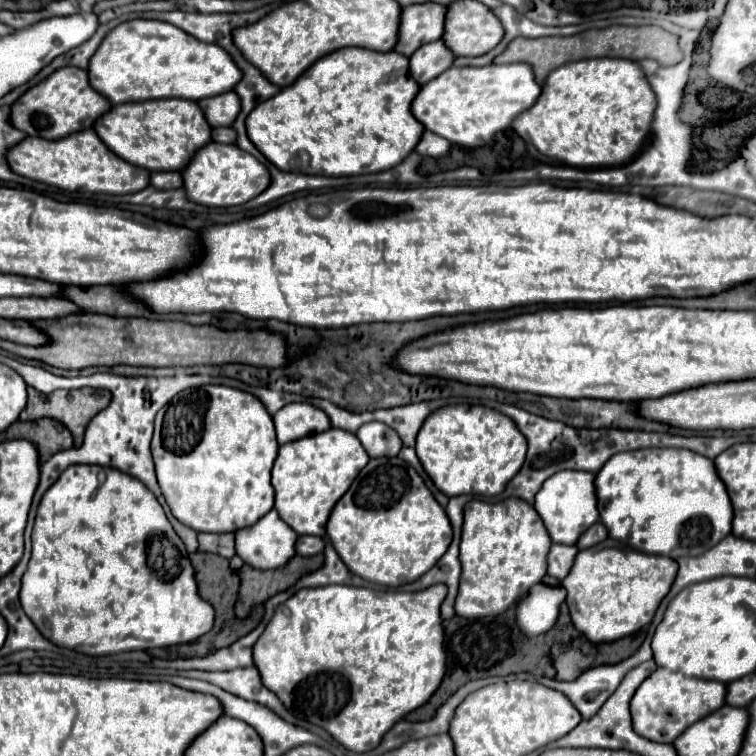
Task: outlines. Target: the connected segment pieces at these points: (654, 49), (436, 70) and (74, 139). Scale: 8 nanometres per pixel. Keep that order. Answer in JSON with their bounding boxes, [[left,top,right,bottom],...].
[[493,26,681,86],[409,40,453,84],[7,128,149,194]]

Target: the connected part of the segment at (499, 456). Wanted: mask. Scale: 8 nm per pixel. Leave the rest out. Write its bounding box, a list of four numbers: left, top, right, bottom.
[417,404,527,496]

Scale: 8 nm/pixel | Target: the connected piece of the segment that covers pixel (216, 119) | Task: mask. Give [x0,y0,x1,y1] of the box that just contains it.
[197,92,241,128]

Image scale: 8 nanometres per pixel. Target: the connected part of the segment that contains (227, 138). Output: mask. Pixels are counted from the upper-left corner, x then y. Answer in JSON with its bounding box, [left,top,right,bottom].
[211,128,235,144]

